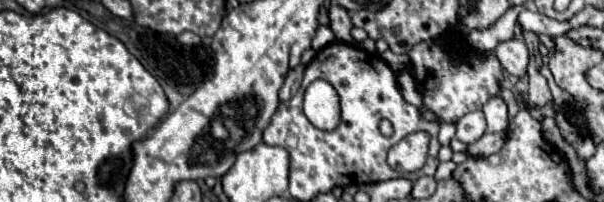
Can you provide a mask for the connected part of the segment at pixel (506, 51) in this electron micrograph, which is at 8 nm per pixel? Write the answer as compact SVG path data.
M513 37L509 41L501 41L495 49L495 55L501 63L501 67L513 75L513 77L523 77L527 75L527 63L529 63L529 53L527 47L521 39Z

